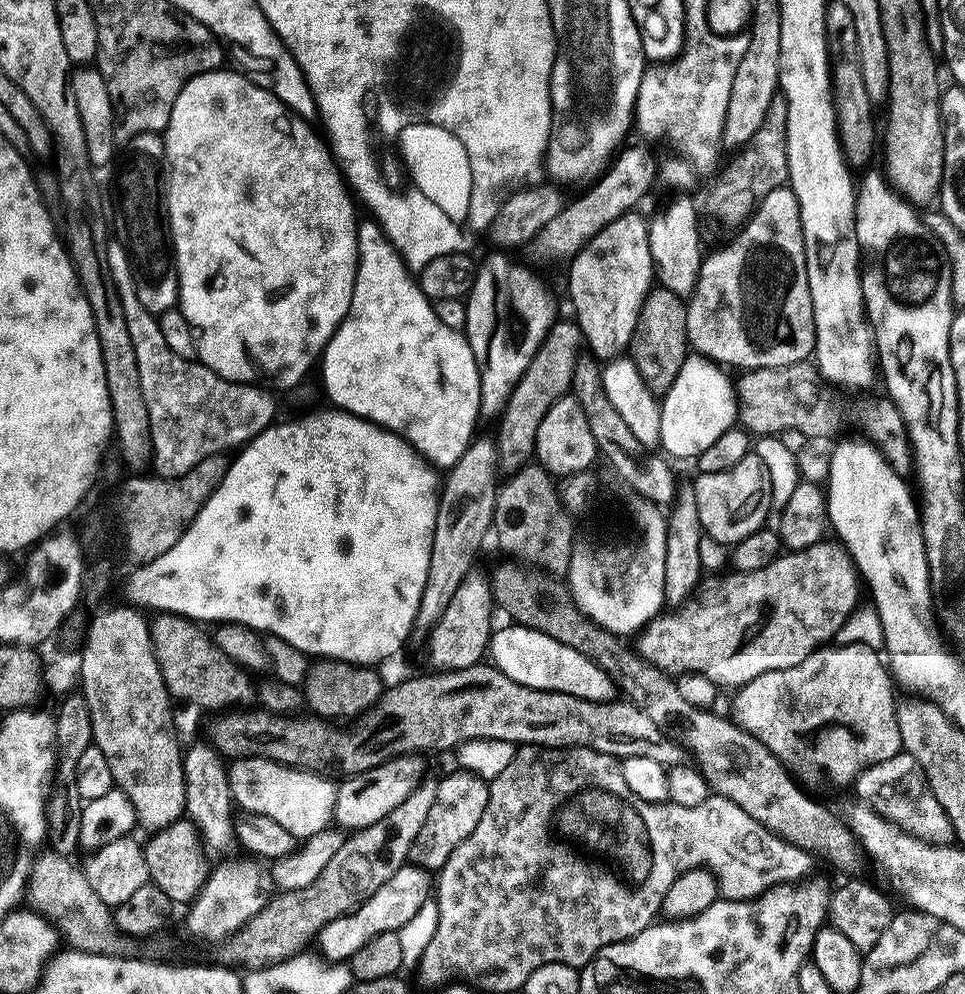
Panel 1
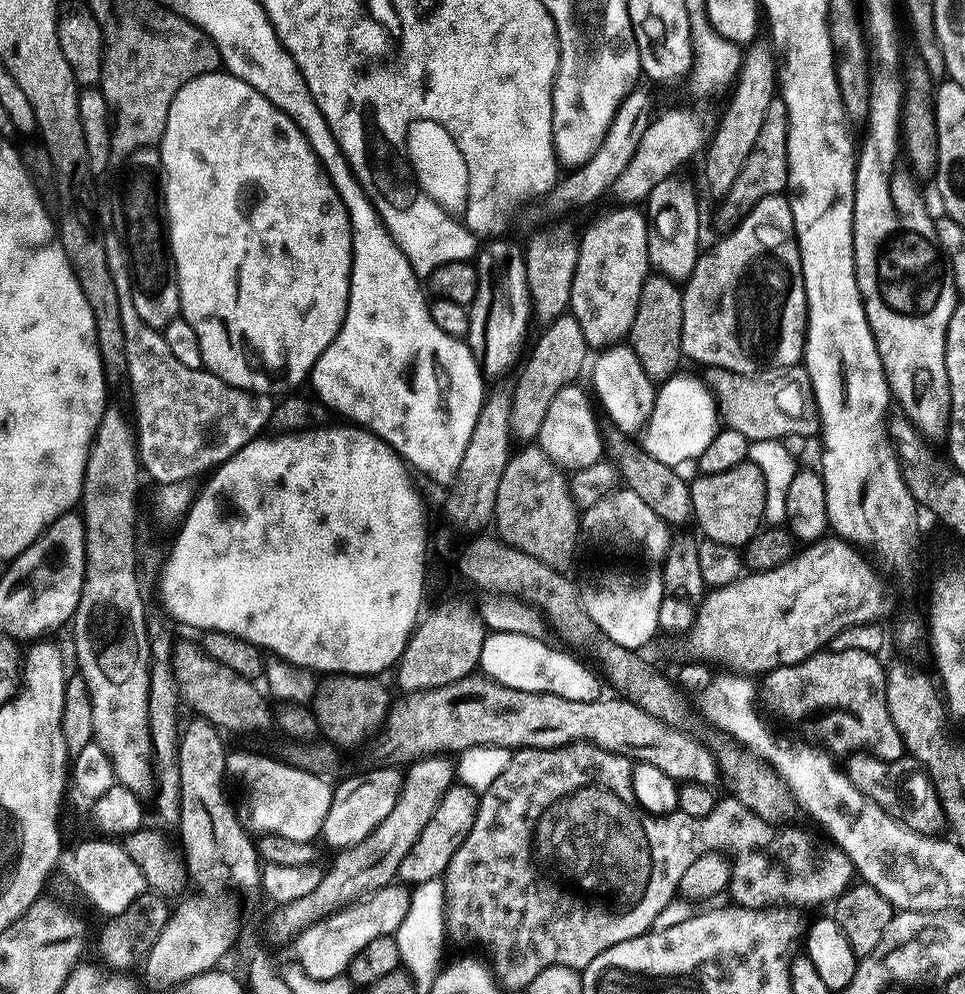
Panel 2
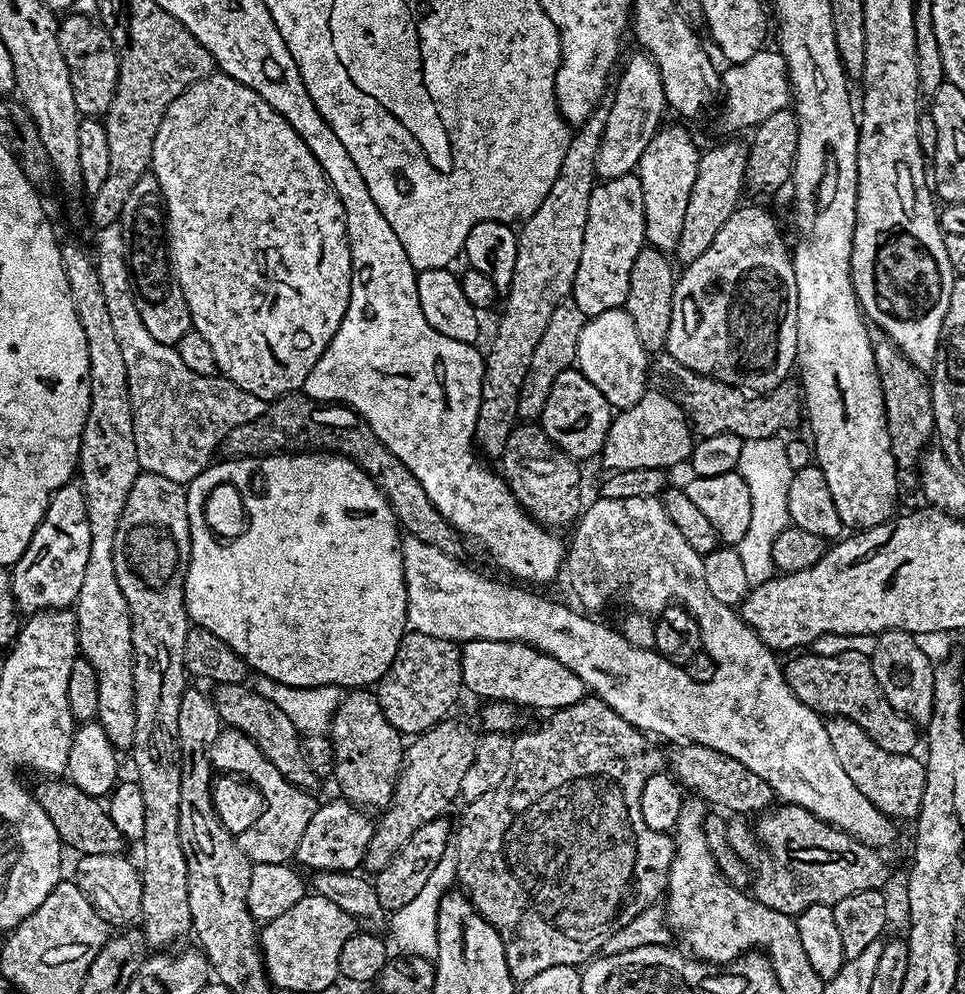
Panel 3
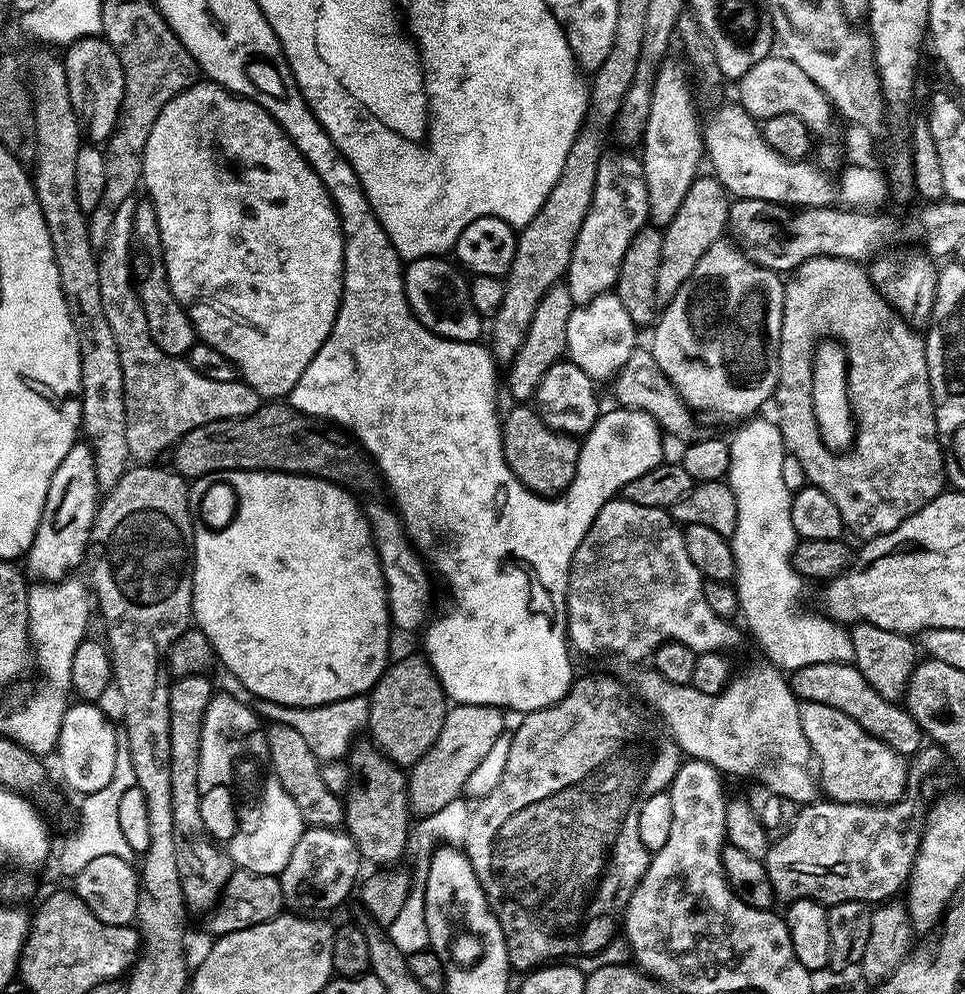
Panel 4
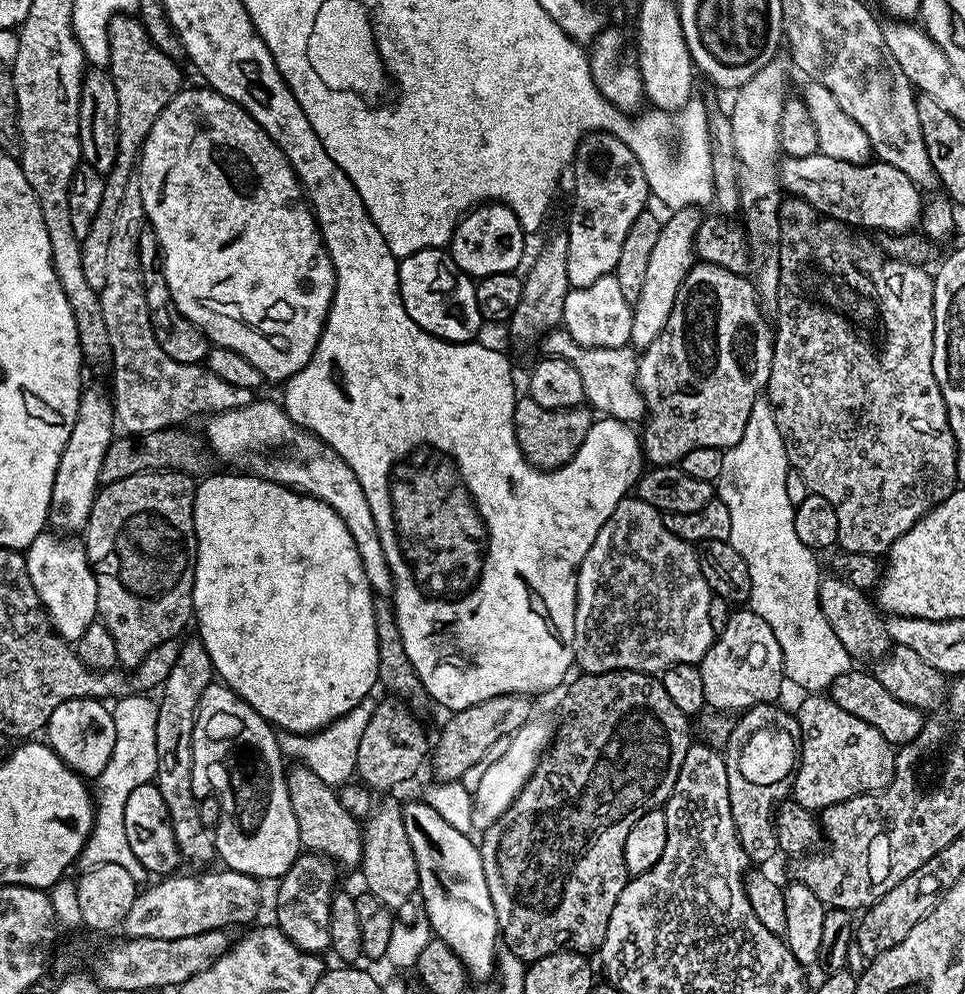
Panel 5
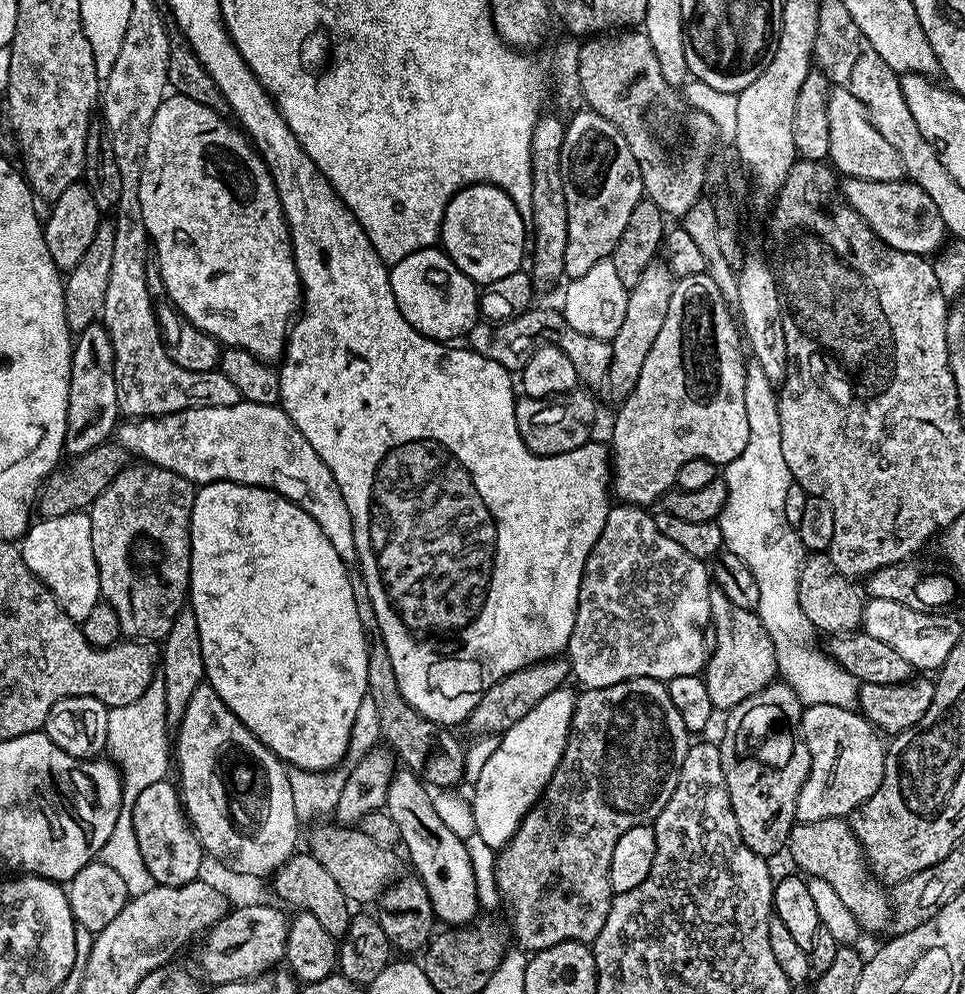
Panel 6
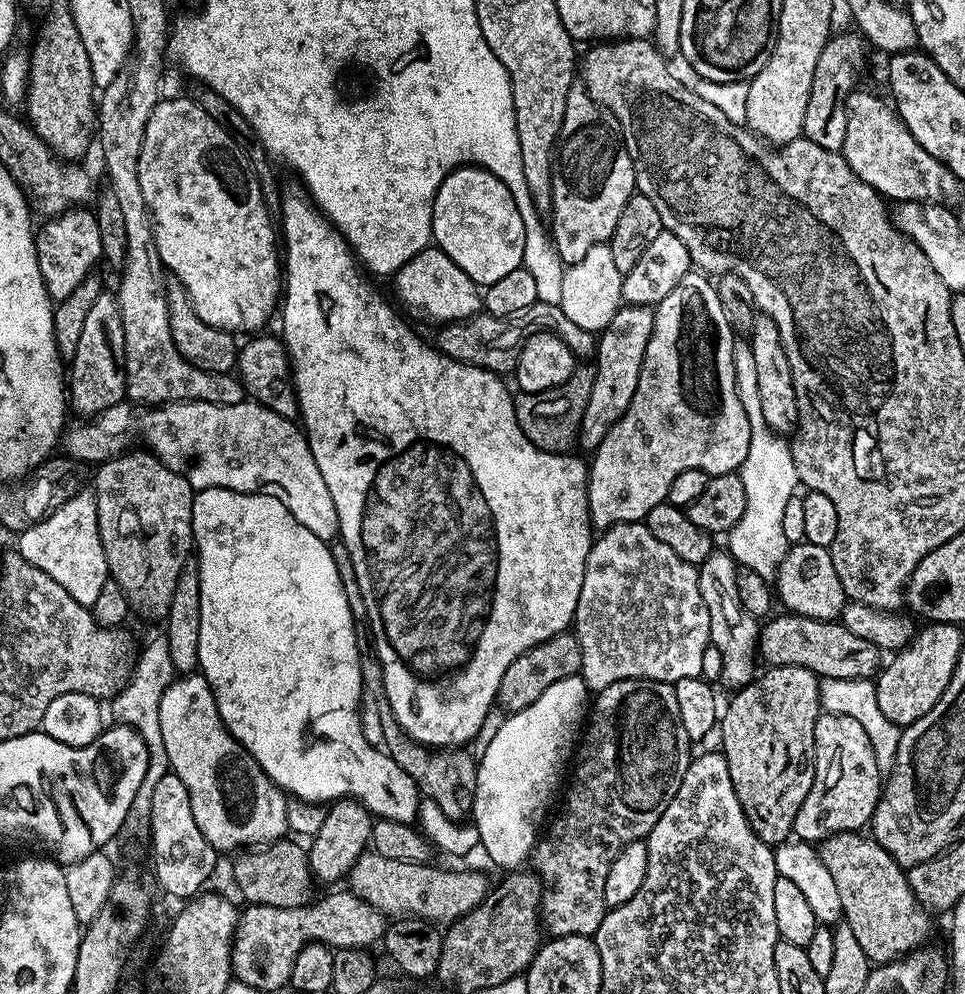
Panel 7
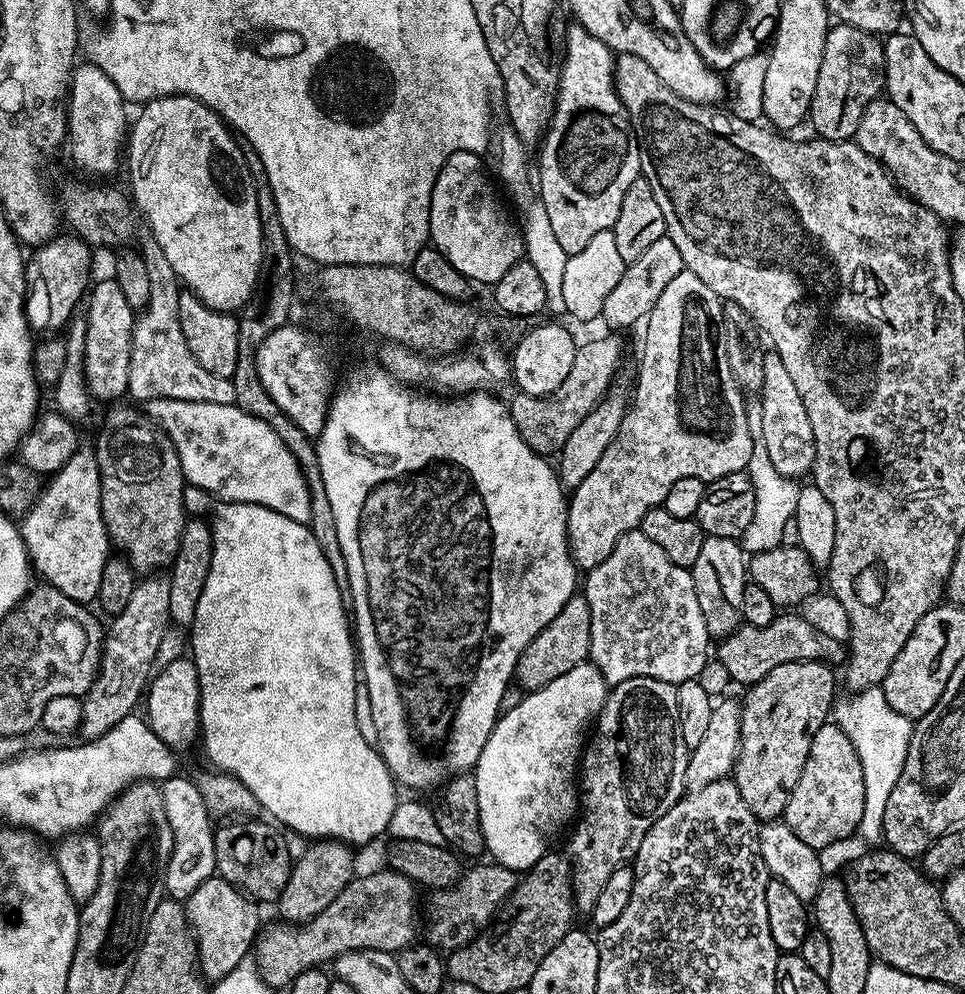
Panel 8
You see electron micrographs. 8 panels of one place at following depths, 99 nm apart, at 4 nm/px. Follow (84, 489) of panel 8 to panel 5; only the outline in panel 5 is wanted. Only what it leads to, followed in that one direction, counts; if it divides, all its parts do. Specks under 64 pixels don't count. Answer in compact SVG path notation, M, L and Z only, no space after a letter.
M45 530L26 549L24 561L52 629L69 642L82 638L86 626L98 620L98 586L83 543L79 539L65 538Z

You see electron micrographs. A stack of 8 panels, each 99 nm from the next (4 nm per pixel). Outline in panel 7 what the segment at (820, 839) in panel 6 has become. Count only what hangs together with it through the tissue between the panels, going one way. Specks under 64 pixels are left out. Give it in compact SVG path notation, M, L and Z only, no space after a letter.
M835 832L833 836L825 838L818 851L820 860L834 878L841 899L843 919L850 930L854 930L854 939L862 945L862 950L866 950L866 958L873 965L879 966L915 952L918 946L927 945L928 935L932 932L933 917L916 900L907 871L901 868L900 863L874 838L863 840L862 837L860 832Z

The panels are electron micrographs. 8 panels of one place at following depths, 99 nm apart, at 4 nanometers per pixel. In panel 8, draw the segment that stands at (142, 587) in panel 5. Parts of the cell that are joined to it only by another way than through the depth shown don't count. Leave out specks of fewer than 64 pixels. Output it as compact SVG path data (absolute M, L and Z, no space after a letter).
M131 403L123 404L109 407L112 409L105 414L105 424L101 426L94 443L100 471L100 509L109 541L121 548L117 549L132 565L132 571L137 574L156 574L167 569L178 554L178 542L186 523L186 481L170 438L149 420L147 412Z

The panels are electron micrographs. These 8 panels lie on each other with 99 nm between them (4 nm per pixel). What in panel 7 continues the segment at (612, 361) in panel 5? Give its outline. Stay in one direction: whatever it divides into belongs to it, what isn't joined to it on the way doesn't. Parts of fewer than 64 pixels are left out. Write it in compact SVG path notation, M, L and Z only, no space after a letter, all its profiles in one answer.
M539 302L530 306L525 312L518 313L517 316L477 314L468 320L455 320L453 324L443 325L439 331L434 344L441 352L464 364L473 364L497 374L511 373L515 369L521 346L536 332L549 332L562 338L562 342L566 342L572 355L577 358L595 357L598 339L597 333L582 330L582 326L576 325L571 318L566 318L559 304Z

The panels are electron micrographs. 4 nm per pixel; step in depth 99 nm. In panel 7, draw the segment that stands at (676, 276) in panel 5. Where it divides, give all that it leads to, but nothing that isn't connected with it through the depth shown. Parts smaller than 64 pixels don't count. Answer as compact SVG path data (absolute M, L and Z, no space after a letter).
M621 306L614 318L599 333L596 341L594 357L594 387L590 390L590 398L586 410L582 414L579 447L594 450L610 434L610 430L626 414L630 406L630 398L634 398L634 390L638 390L638 378L642 374L642 362L646 358L646 346L650 342L650 334L654 330L655 311L649 306Z

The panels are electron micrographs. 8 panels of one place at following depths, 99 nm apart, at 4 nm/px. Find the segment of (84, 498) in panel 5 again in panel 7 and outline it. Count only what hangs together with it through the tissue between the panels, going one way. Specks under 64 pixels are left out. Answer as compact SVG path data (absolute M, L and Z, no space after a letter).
M111 291L100 292L87 313L79 336L78 350L70 361L70 371L66 376L66 392L70 397L71 411L73 408L80 418L97 416L125 399L124 331L120 307Z

